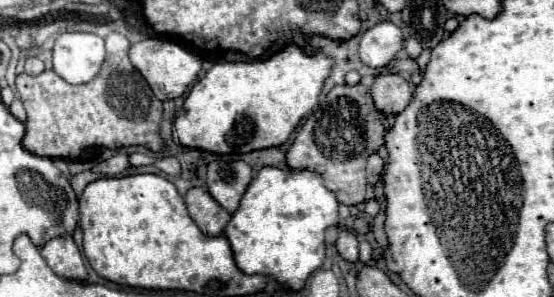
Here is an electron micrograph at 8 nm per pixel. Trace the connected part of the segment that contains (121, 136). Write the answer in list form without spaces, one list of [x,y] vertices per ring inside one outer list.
[[[106,44],[106,52],[106,62],[98,78],[88,84],[72,86],[54,70],[44,70],[38,76],[18,74],[16,88],[28,112],[22,146],[28,152],[46,158],[76,160],[88,148],[146,146],[154,152],[162,148],[162,138],[158,136],[162,102],[130,64],[126,44]]]

